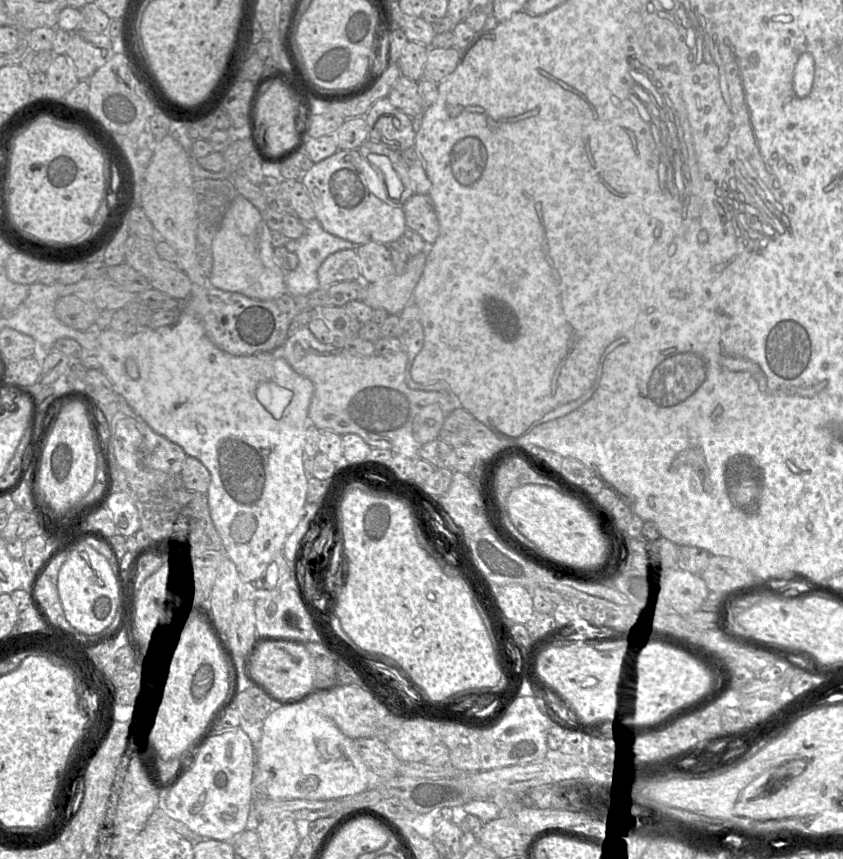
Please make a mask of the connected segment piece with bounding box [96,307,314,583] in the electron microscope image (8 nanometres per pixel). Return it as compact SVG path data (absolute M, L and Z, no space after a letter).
M181 307L179 308L177 321L169 326L160 327L160 328L143 327L138 333L132 336L124 336L122 334L110 330L109 328L103 331L99 331L96 357L98 359L98 363L100 364L100 368L105 372L105 374L109 377L109 379L113 383L113 386L117 391L118 395L121 396L123 399L125 399L126 402L129 404L129 406L139 416L141 416L155 432L181 446L188 456L197 458L207 467L207 469L211 474L211 483L206 495L208 497L208 504L210 508L211 517L220 537L222 538L225 548L225 553L235 563L243 579L247 580L248 582L254 583L265 572L268 565L276 557L276 555L280 553L280 550L282 549L287 537L292 533L292 531L296 528L296 526L303 517L303 509L306 504L306 498L307 498L307 481L308 481L306 472L304 470L303 451L305 445L305 432L307 425L309 424L308 410L314 394L313 383L308 378L298 374L280 355L278 350L272 352L258 353L254 355L245 355L245 356L235 356L221 350L209 339L204 328L202 327L200 322L195 318L195 316L187 315L184 311L181 311Z

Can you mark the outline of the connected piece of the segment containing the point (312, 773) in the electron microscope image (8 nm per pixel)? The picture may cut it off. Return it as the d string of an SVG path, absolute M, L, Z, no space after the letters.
M321 696L314 697L304 704L274 707L263 721L254 765L253 800L256 797L285 800L342 798L366 791L376 781L372 771L358 753L354 739L343 734L329 718L321 713Z

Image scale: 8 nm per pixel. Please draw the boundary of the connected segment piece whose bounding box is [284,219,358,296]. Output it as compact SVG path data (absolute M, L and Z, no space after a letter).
M301 221L303 235L297 239L297 267L285 272L286 293L292 296L305 296L319 289L317 272L323 261L340 250L356 250L355 245L325 231L319 222Z

